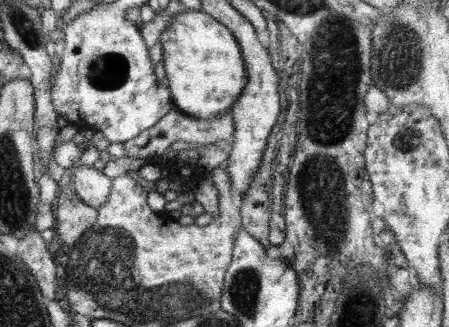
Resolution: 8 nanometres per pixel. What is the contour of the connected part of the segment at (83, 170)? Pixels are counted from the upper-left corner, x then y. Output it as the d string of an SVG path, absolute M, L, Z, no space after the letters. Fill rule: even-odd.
M80 161L75 162L71 168L70 185L74 187L80 200L95 209L106 204L111 193L112 179L93 166L81 165Z

